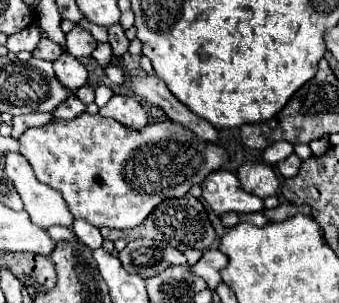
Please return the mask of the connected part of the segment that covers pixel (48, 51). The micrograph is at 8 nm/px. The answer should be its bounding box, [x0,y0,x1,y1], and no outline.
[32,38,62,62]

